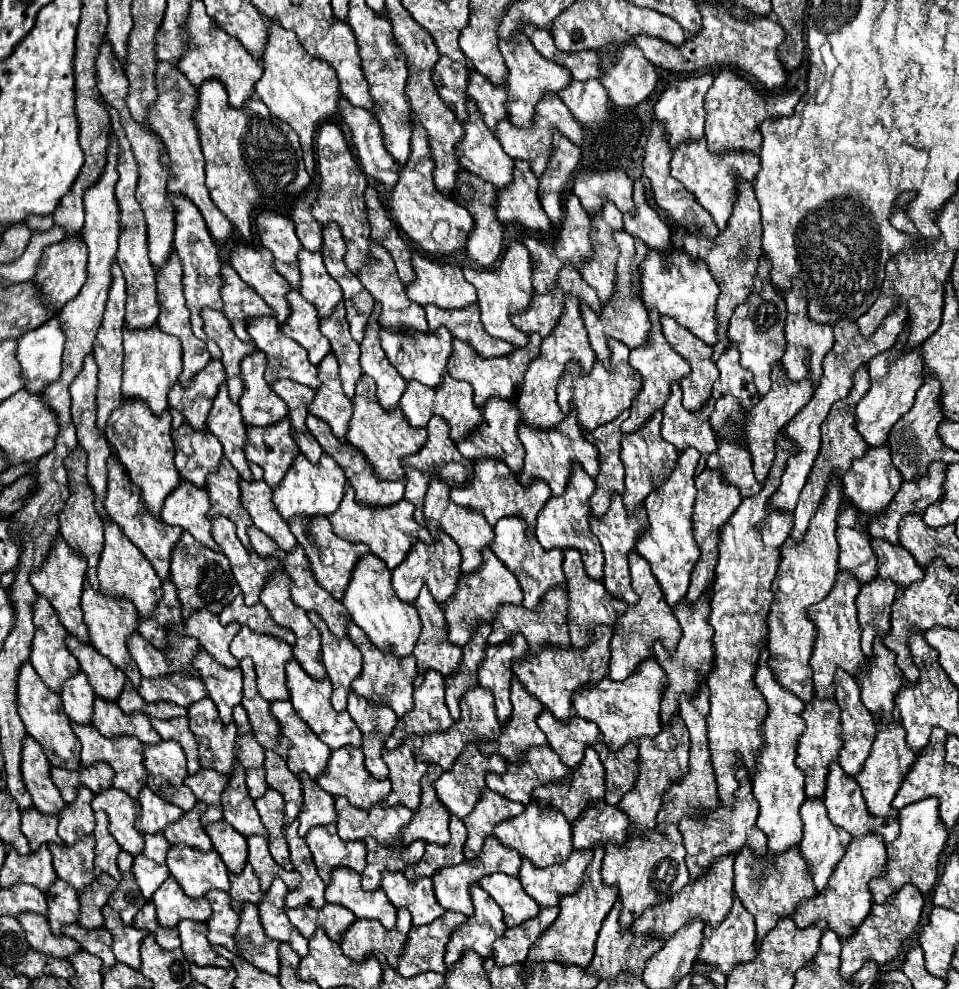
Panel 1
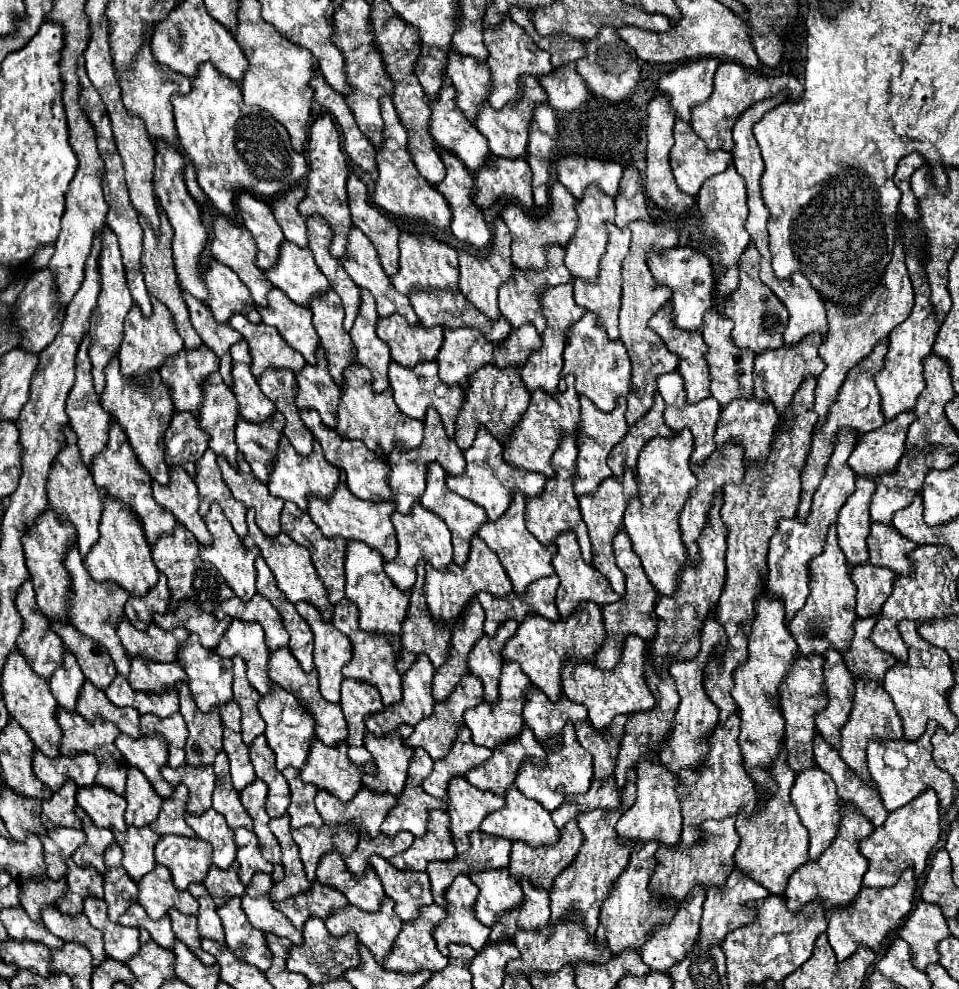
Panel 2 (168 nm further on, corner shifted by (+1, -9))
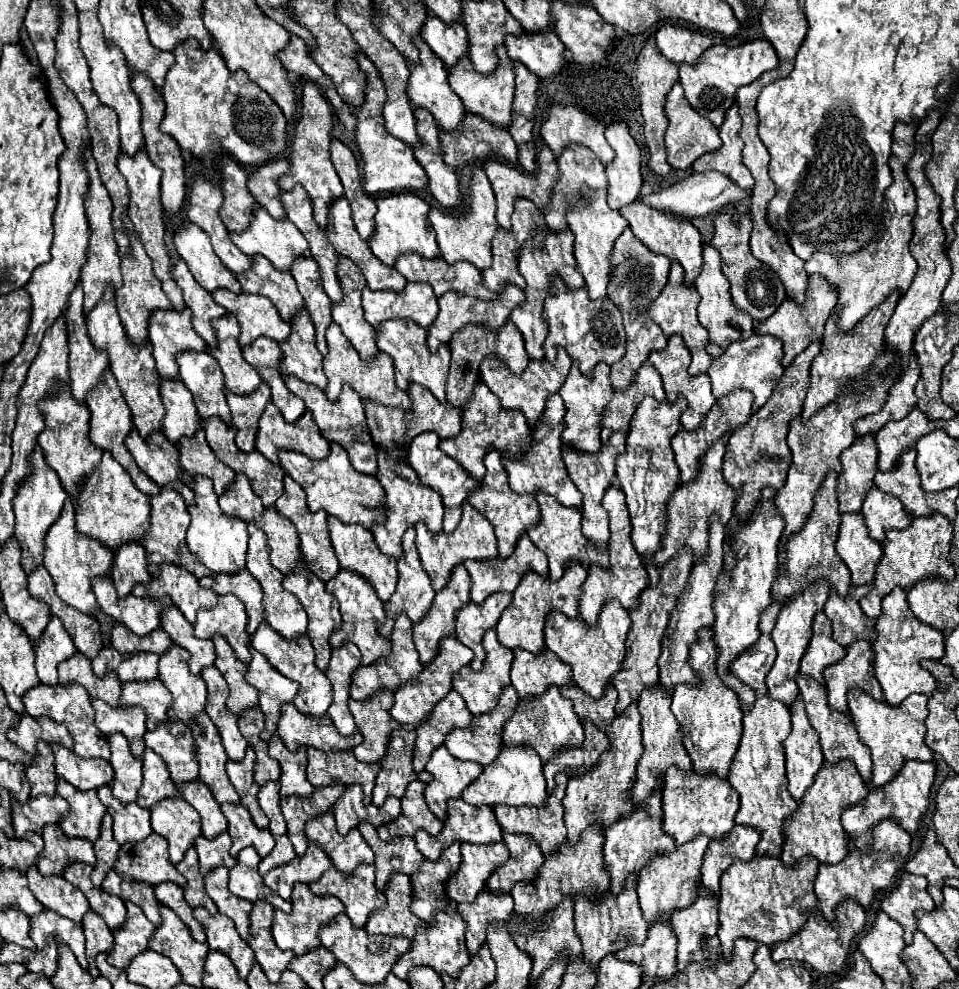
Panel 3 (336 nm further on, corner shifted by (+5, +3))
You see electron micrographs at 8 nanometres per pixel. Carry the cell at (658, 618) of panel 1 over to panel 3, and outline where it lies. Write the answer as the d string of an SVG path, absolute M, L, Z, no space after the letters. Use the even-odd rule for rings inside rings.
M613 485L609 489L609 493L605 493L605 497L603 497L603 507L609 513L609 531L611 531L611 537L609 537L609 567L599 569L599 565L591 565L589 575L587 575L587 583L583 583L583 593L579 597L579 613L589 625L597 623L597 615L599 615L603 603L609 601L609 599L619 599L621 605L629 611L637 609L639 593L649 585L647 571L641 563L639 553L635 553L635 547L631 543L631 521L629 521L623 491Z

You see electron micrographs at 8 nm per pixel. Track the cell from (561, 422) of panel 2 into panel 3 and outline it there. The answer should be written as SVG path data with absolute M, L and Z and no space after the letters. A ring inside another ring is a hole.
M557 349L557 361L549 363L549 361L529 361L527 369L515 377L515 373L511 373L507 369L507 365L503 365L503 361L499 361L497 357L487 357L487 361L483 361L481 365L481 379L487 383L487 387L501 399L503 407L509 409L519 409L525 417L529 425L535 425L535 421L541 417L543 409L545 409L545 401L549 395L557 393L569 373L571 367L571 357L567 355L565 349Z

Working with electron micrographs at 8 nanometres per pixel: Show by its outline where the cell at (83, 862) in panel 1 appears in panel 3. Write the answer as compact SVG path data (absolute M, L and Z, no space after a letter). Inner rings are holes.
M59 795L29 797L29 801L23 805L19 805L19 801L11 797L11 817L17 837L23 837L27 831L41 833L47 823L59 823L59 819L67 813L69 813L69 803Z

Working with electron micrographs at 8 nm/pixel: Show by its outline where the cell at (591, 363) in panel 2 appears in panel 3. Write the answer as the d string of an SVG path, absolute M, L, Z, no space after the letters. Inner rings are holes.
M557 273L549 283L549 297L545 299L545 305L543 305L543 321L547 325L547 337L543 343L547 361L555 361L555 355L557 355L555 347L561 345L567 349L571 359L579 361L581 373L591 377L593 367L597 363L605 361L613 365L623 357L627 341L625 341L625 329L621 323L621 311L617 309L617 305L609 297L591 301L585 287L569 289Z

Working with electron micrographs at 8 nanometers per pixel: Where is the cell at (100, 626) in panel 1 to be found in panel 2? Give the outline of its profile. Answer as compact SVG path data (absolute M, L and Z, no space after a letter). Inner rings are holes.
M71 547L69 553L67 553L67 569L71 573L71 587L73 587L73 595L69 599L71 625L79 633L83 633L83 635L87 635L87 637L103 643L107 647L113 663L115 663L117 673L121 673L123 677L127 677L129 675L129 667L131 667L131 661L129 661L127 653L125 653L125 649L123 649L123 645L121 645L121 641L117 637L117 627L119 627L121 617L125 617L123 607L125 607L125 601L129 599L129 593L123 593L123 589L119 589L119 585L91 581L91 577L87 573L85 565L83 565L83 559L81 559L77 547L75 549Z

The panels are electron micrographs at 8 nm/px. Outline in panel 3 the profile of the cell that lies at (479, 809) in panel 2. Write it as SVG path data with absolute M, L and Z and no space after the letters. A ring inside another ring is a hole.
M445 745L431 753L425 769L433 775L431 783L425 787L425 801L429 809L439 817L447 817L447 799L461 797L461 791L479 777L483 767L473 761L459 761L447 753Z

